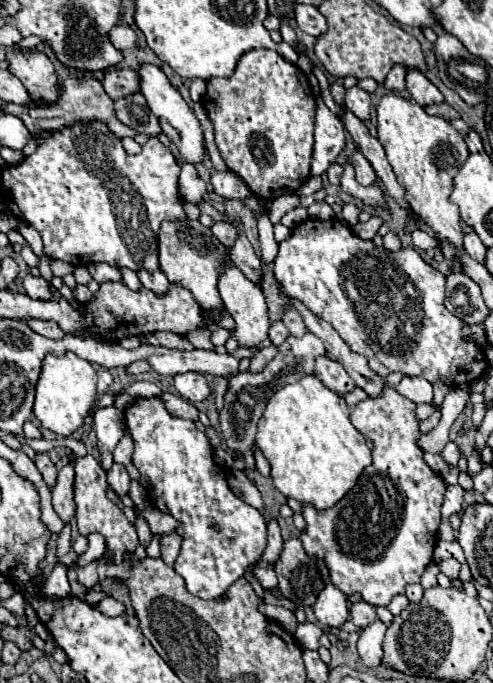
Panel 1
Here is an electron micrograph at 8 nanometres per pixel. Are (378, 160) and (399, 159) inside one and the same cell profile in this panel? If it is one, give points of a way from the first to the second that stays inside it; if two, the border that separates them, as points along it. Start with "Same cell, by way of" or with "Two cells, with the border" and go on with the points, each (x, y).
Two cells, with the border (378, 137), (380, 144), (384, 147), (386, 158), (396, 175), (397, 183), (404, 189), (405, 203), (408, 203), (408, 206), (412, 208), (415, 218)

